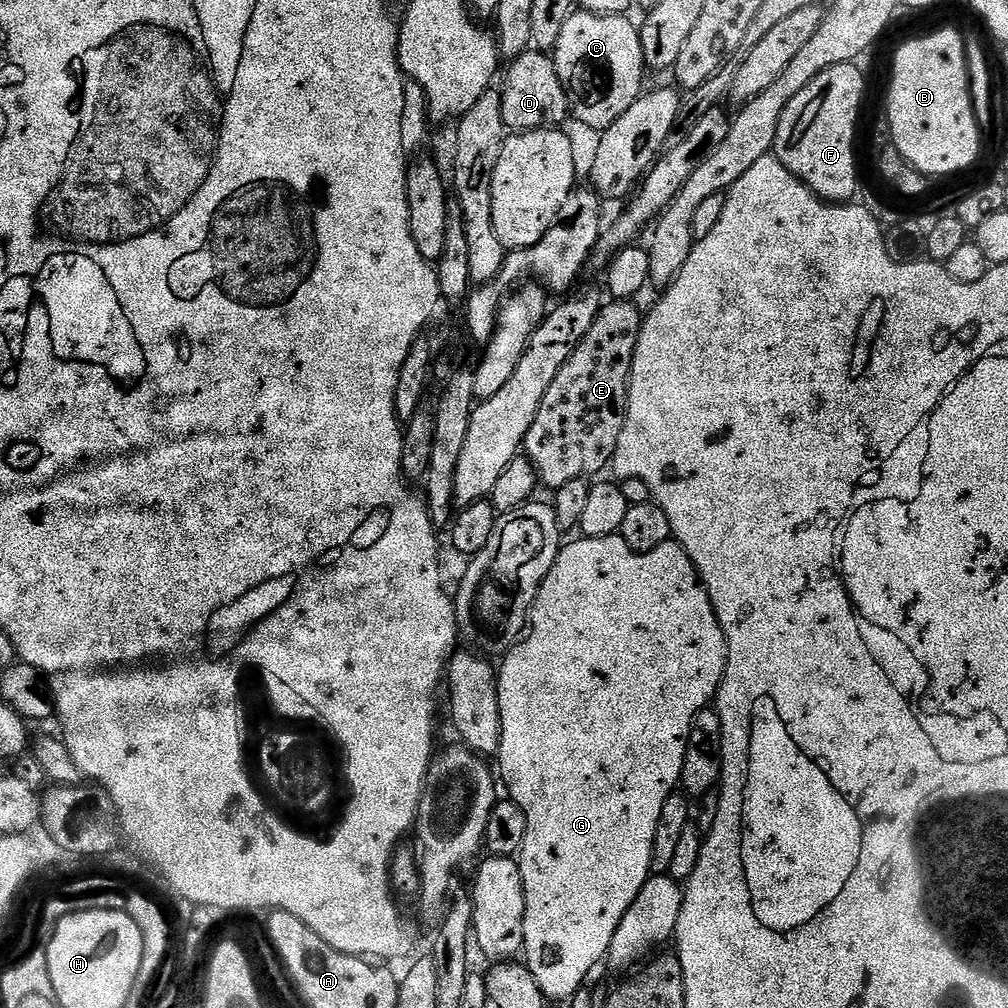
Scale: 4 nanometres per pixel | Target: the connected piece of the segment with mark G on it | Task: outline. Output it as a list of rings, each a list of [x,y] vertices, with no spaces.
[[[619,534],[602,538],[584,536],[579,539],[573,544],[565,543],[556,555],[554,566],[540,583],[532,604],[530,627],[516,647],[506,654],[506,658],[499,661],[496,677],[502,722],[498,776],[503,787],[504,784],[508,787],[507,795],[515,804],[522,806],[522,814],[526,814],[526,842],[518,857],[526,898],[522,960],[544,997],[552,1002],[568,1002],[579,988],[585,987],[587,980],[584,979],[591,974],[592,967],[599,960],[603,961],[607,957],[610,942],[614,942],[614,930],[618,930],[626,910],[630,910],[634,898],[638,898],[638,890],[642,890],[648,881],[652,872],[658,818],[662,818],[662,806],[666,806],[666,798],[674,795],[680,784],[692,723],[700,711],[715,701],[728,661],[726,634],[718,622],[694,562],[690,562],[686,550],[682,550],[680,544],[670,539],[658,546],[658,550],[635,552],[626,546]]]

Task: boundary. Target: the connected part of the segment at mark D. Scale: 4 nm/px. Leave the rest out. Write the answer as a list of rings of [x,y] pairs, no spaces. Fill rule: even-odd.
[[[529,50],[523,52],[507,65],[508,77],[505,78],[505,88],[500,92],[500,105],[502,106],[502,118],[505,129],[516,132],[533,132],[535,128],[554,128],[563,125],[564,119],[569,119],[570,109],[566,90],[562,90],[562,82],[556,73],[556,67],[551,55],[547,52]]]

